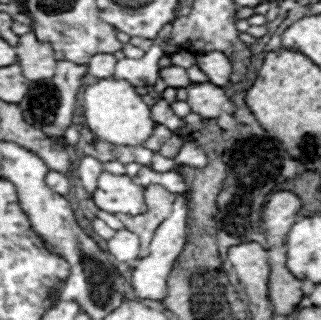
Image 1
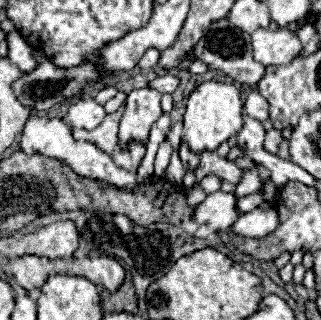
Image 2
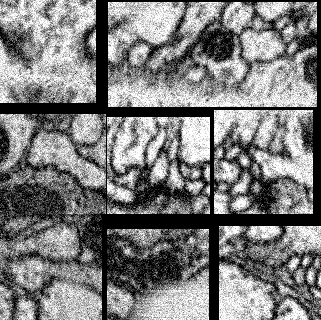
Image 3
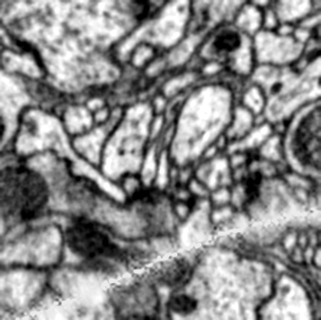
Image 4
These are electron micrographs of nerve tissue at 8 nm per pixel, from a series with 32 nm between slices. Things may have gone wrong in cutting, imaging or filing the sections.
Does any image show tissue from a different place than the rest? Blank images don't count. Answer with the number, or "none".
none

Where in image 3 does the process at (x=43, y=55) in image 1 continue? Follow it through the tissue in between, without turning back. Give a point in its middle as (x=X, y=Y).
(x=258, y=46)

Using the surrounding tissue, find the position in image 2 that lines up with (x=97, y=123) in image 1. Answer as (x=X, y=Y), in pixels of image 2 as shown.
(x=202, y=91)

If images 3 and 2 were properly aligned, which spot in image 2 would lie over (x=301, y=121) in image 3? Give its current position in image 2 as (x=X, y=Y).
(x=307, y=137)

